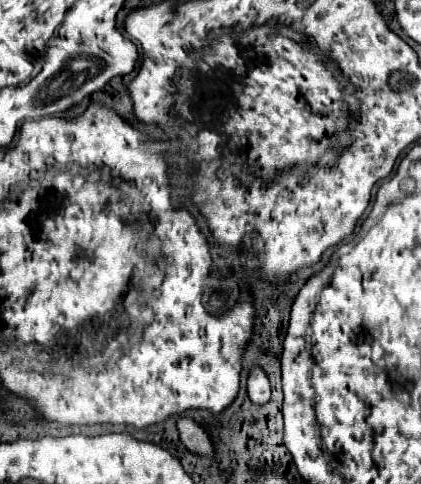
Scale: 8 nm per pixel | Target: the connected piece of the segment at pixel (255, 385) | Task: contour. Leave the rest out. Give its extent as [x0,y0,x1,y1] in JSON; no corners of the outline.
[247,366,271,404]

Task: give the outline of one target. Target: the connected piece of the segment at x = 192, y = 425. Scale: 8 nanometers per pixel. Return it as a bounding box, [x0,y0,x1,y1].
[177,416,215,456]

